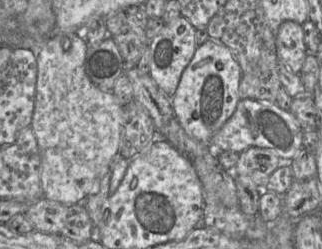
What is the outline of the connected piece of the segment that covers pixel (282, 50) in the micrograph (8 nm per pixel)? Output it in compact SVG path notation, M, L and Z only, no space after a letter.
M284 21L275 35L277 57L293 73L299 74L306 56L302 25L294 21Z

